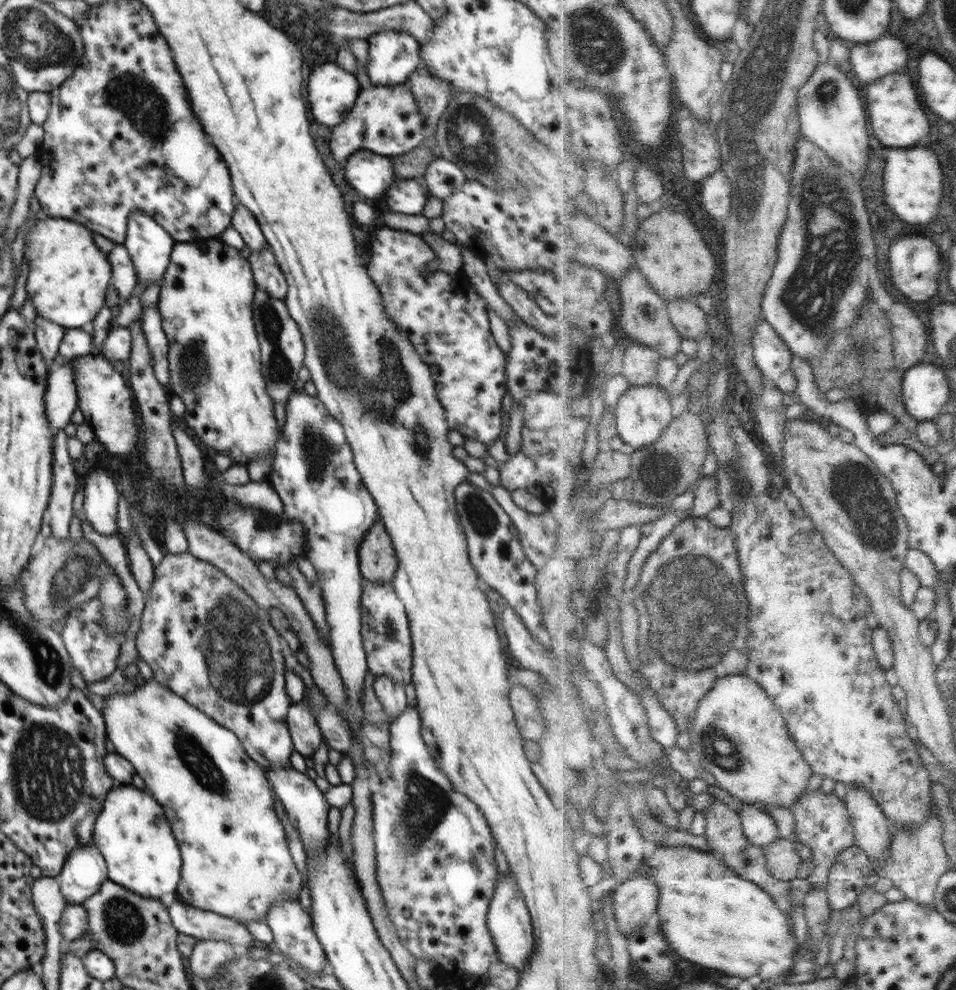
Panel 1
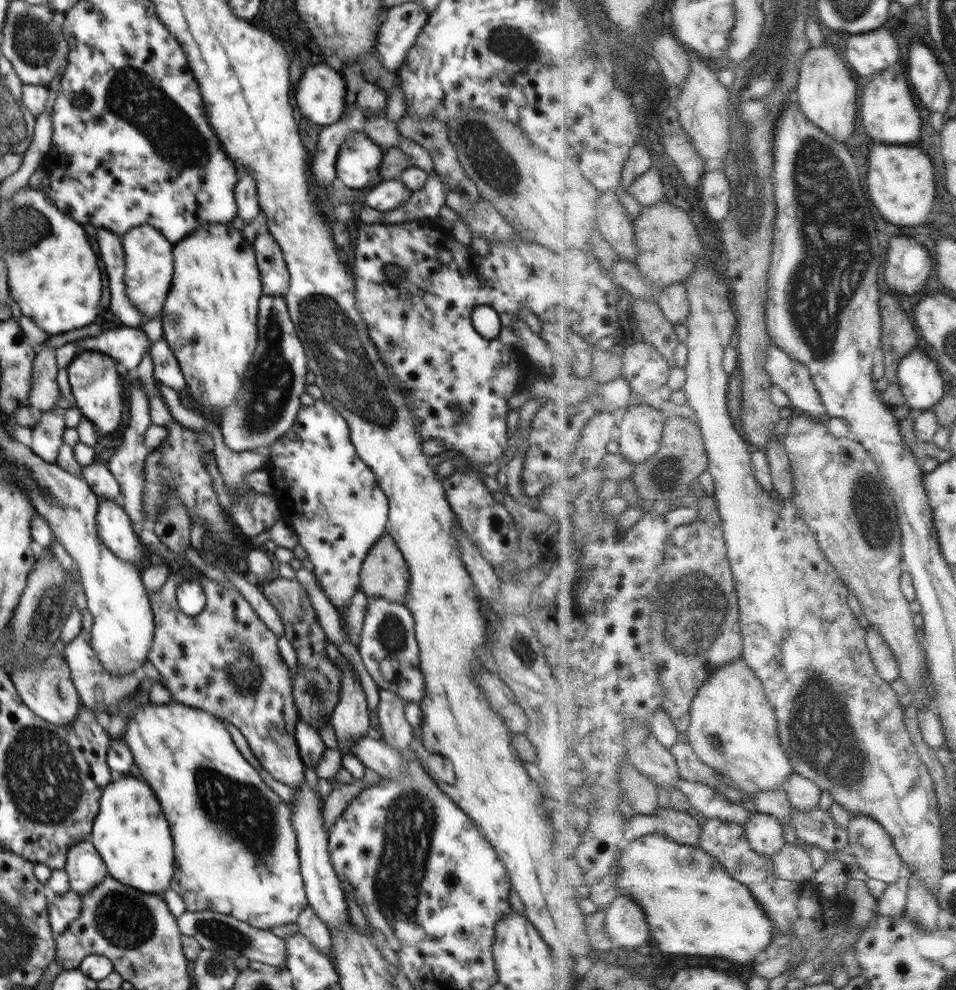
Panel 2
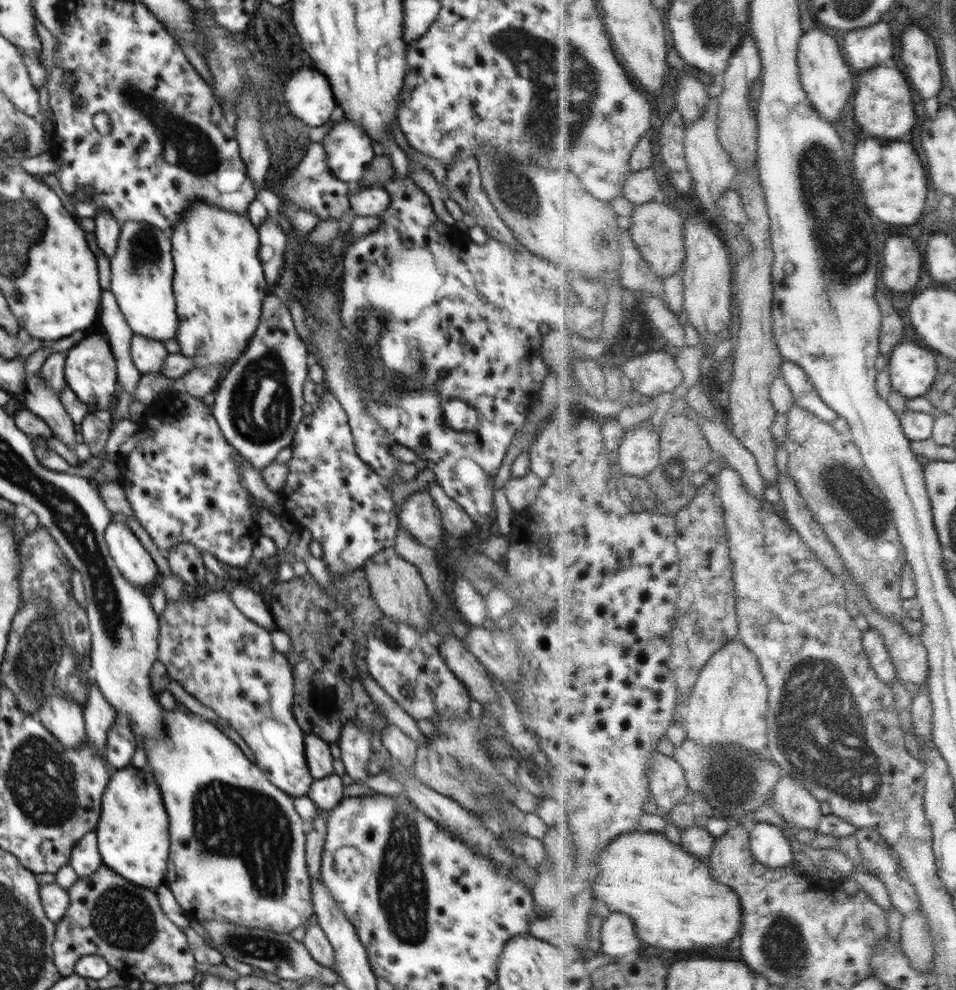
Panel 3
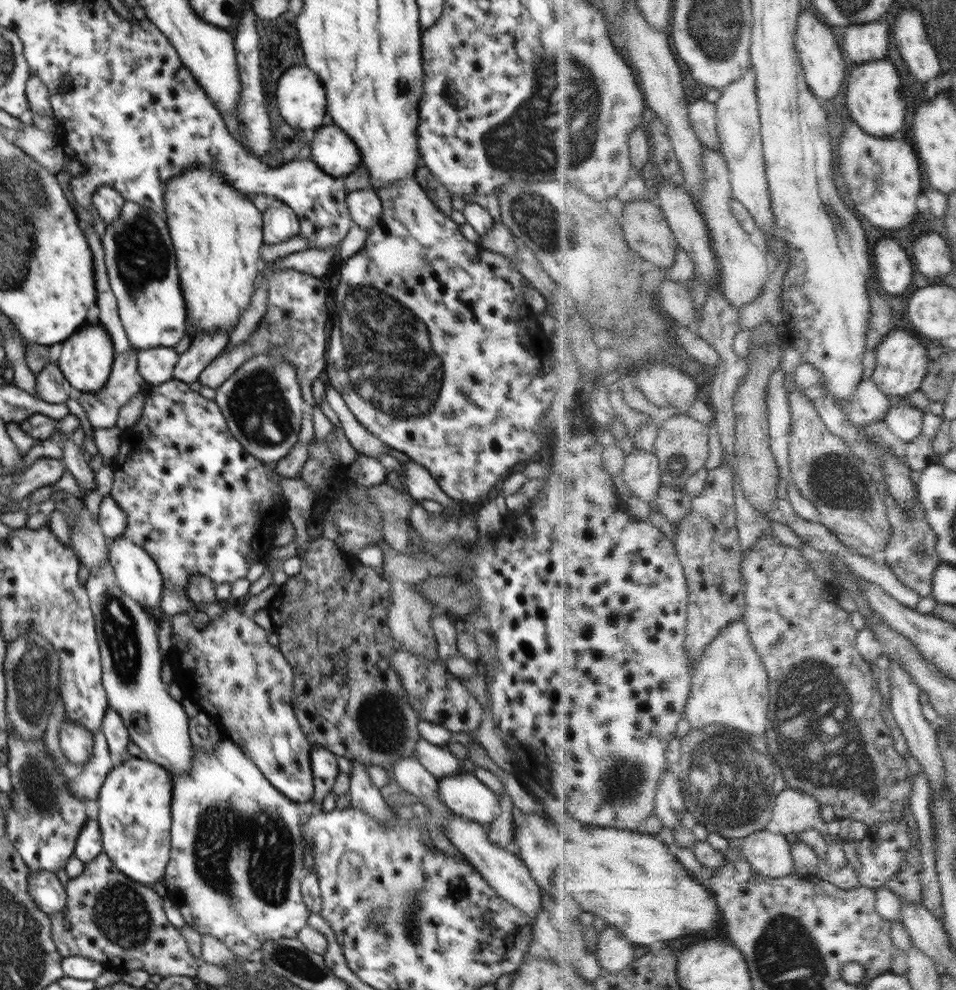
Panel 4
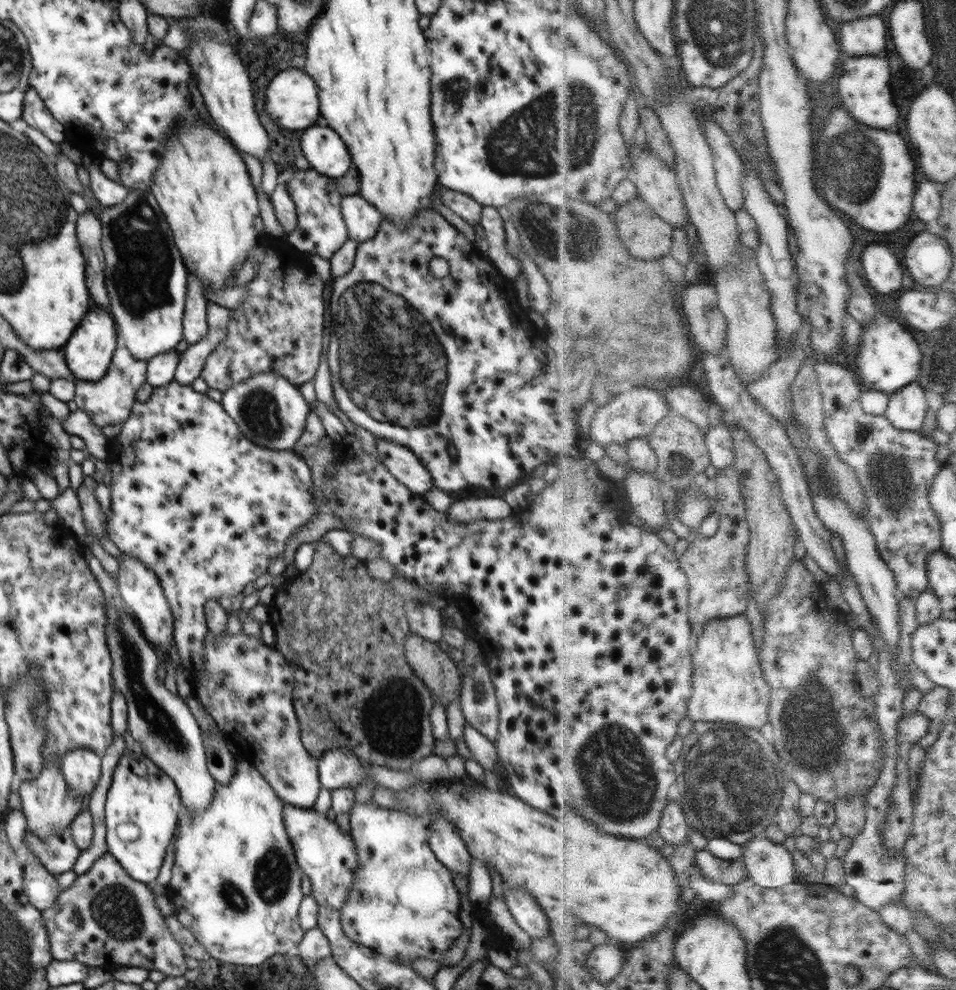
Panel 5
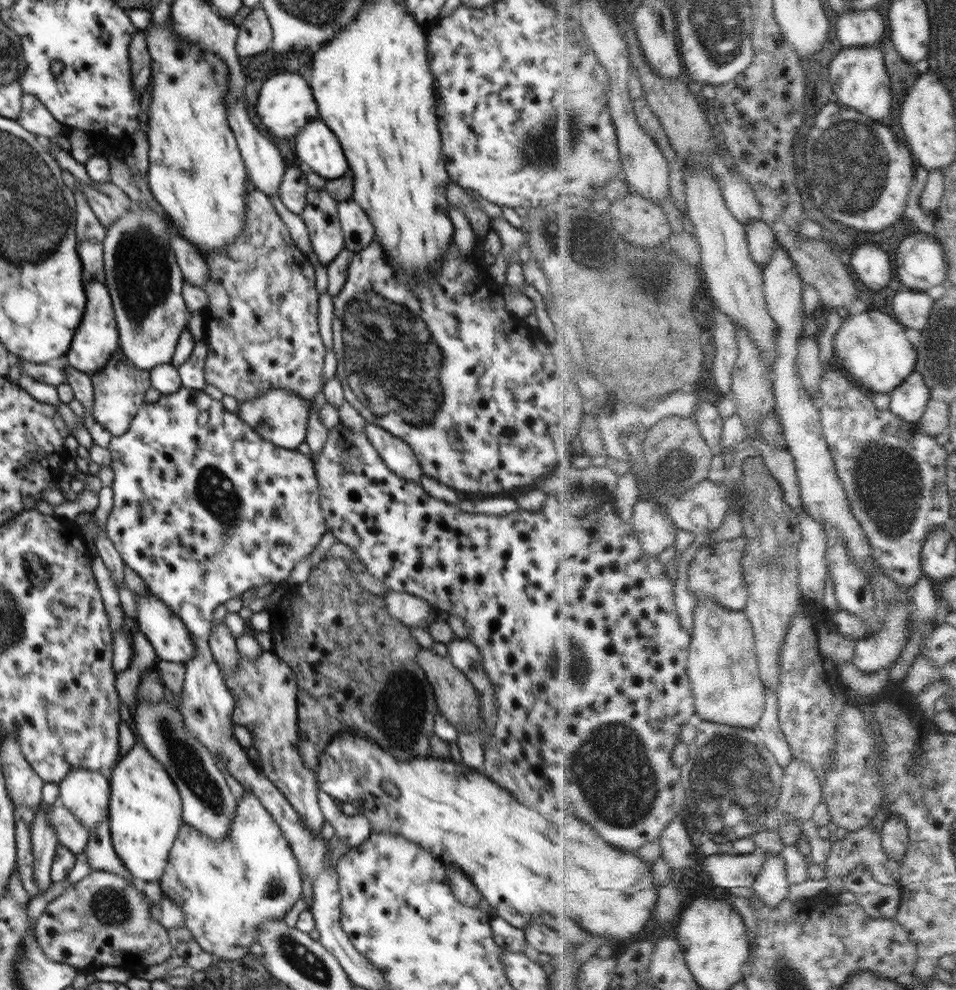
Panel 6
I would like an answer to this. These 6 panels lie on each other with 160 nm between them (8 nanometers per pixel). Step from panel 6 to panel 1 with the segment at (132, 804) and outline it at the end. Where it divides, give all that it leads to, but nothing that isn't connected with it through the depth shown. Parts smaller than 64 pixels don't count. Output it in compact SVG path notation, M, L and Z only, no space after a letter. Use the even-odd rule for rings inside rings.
M114 784L108 791L93 830L92 843L105 858L111 882L144 898L174 893L180 880L181 853L161 805L146 790L132 784Z

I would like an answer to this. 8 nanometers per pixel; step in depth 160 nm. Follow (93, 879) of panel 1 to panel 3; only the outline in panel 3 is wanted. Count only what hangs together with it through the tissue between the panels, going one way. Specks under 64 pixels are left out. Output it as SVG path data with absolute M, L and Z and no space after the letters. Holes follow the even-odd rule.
M95 831L88 832L82 836L81 840L78 840L78 843L72 848L69 864L78 878L90 877L90 874L100 870L103 862L98 850Z

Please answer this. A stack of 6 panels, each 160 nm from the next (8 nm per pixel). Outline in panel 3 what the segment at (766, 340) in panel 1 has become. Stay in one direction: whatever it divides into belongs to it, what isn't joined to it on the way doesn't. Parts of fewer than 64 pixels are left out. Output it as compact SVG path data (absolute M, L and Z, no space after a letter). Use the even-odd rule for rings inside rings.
M785 360L781 374L786 378L793 392L795 403L831 423L840 418L838 412L822 399L818 387L800 364Z

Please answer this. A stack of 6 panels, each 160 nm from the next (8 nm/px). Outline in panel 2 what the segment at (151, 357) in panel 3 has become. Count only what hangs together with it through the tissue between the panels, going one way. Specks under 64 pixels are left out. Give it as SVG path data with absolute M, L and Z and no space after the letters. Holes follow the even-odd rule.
M126 326L116 327L78 342L83 351L102 352L116 364L124 364L129 371L140 365L152 344L142 329Z

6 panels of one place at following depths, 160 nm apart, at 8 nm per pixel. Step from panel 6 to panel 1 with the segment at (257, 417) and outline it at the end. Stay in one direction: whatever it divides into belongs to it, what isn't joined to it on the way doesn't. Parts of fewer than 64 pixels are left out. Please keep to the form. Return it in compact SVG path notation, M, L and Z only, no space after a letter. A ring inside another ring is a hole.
M256 289L253 298L253 319L260 344L262 375L266 392L274 403L288 403L294 393L300 368L304 365L305 345L298 324L290 316L283 299L272 298L267 292Z

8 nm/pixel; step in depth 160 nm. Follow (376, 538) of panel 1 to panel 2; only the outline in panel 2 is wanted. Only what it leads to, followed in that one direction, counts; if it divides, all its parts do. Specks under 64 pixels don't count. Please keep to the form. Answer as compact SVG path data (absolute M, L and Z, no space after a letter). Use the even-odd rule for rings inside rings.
M385 534L373 548L367 553L367 557L361 566L360 590L370 598L385 598L392 603L403 604L409 584L411 583L411 574L401 550L397 547L395 540L388 534Z

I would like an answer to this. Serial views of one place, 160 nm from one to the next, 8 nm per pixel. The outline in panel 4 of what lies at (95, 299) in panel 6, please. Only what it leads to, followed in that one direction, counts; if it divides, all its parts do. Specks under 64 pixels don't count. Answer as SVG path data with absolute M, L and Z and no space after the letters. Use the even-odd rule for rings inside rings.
M88 324L62 343L62 351L56 364L72 388L81 393L96 394L106 386L114 360L114 344L104 327L100 324Z

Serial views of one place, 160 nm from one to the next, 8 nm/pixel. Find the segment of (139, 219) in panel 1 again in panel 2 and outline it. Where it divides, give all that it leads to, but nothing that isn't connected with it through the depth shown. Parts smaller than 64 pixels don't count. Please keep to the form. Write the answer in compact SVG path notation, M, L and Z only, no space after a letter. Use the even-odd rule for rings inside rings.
M148 224L135 226L121 236L125 254L124 284L129 301L143 314L146 322L161 318L173 281L173 243Z

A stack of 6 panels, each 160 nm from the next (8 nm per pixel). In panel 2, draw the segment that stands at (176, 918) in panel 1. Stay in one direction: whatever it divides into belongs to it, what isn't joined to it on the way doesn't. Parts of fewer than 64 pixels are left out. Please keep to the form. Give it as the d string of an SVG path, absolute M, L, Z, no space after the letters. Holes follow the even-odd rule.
M210 910L185 911L177 918L177 923L181 934L194 938L202 949L224 954L232 959L245 956L248 960L265 963L267 969L272 970L280 970L287 966L286 944L282 938L274 936L269 930L254 928L233 916Z

